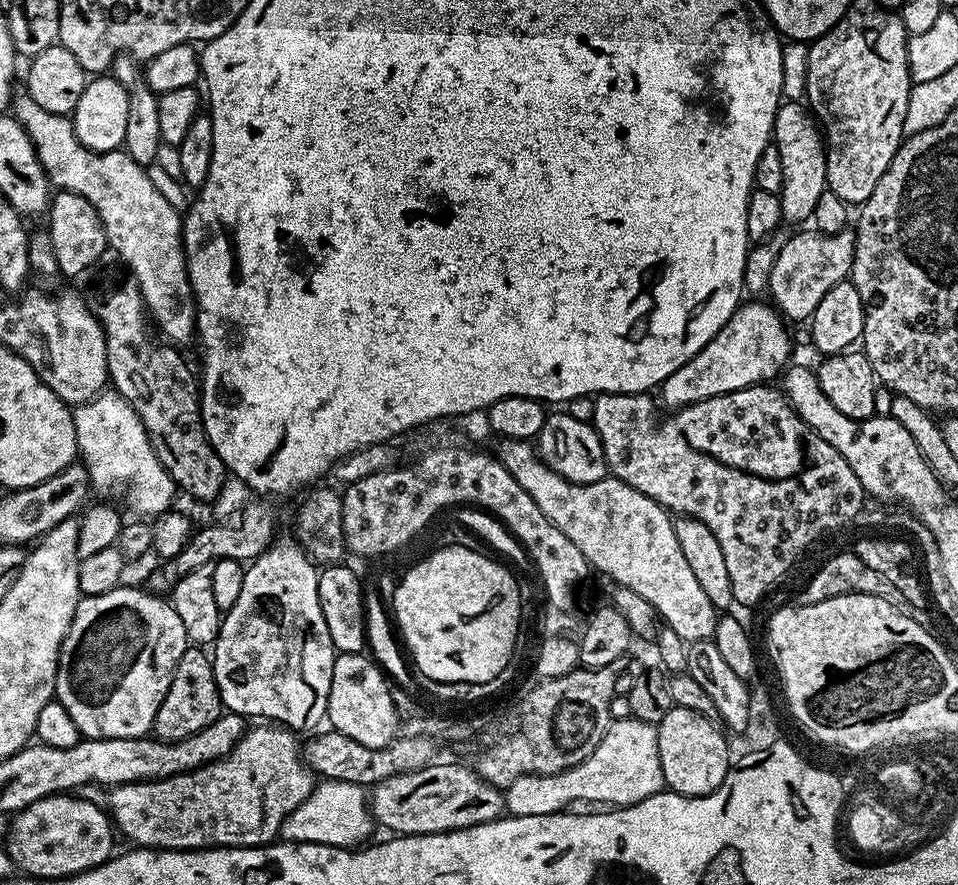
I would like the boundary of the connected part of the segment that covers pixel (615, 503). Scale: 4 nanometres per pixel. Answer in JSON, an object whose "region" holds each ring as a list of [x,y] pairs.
{"region":[[[501,439],[499,443],[498,458],[506,470],[514,474],[514,482],[518,482],[518,486],[522,486],[522,490],[526,490],[526,494],[538,502],[538,510],[542,510],[542,514],[546,514],[546,518],[550,518],[550,522],[554,522],[554,526],[558,526],[558,530],[562,530],[562,534],[566,534],[566,538],[570,538],[570,542],[582,550],[595,571],[597,568],[598,571],[605,572],[619,587],[634,590],[634,594],[642,594],[642,598],[654,606],[657,617],[672,628],[678,638],[693,642],[712,640],[715,637],[718,609],[710,602],[710,598],[706,598],[702,586],[698,586],[698,578],[694,578],[690,562],[686,562],[682,546],[678,546],[676,525],[668,509],[663,508],[654,498],[634,490],[634,486],[615,478],[605,478],[589,484],[570,482],[549,464],[545,464],[540,459],[539,451],[527,440]]]}

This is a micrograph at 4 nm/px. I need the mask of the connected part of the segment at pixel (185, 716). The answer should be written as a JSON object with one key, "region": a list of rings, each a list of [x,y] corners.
{"region":[[[190,646],[182,654],[182,658],[178,658],[170,690],[166,690],[162,706],[158,706],[151,735],[157,740],[178,742],[182,738],[190,738],[190,734],[198,734],[198,730],[206,730],[206,726],[210,726],[210,722],[214,722],[220,715],[222,705],[212,669],[212,657],[203,647]]]}

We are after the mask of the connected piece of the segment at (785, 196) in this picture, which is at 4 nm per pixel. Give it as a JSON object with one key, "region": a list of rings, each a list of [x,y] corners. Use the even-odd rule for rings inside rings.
{"region":[[[784,102],[776,112],[772,134],[777,150],[782,154],[784,189],[780,201],[785,221],[805,220],[812,215],[818,198],[826,195],[826,140],[821,125],[803,103]]]}

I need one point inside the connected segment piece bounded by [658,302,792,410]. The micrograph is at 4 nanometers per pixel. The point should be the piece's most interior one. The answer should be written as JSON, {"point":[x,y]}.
{"point":[754,345]}

